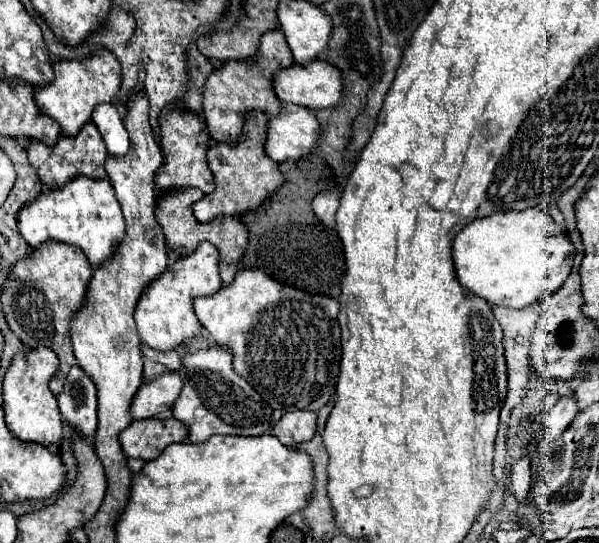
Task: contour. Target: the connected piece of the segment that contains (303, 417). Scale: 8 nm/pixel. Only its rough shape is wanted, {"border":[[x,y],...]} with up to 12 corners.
{"border":[[285,413],[273,435],[287,447],[315,435],[317,413]]}

